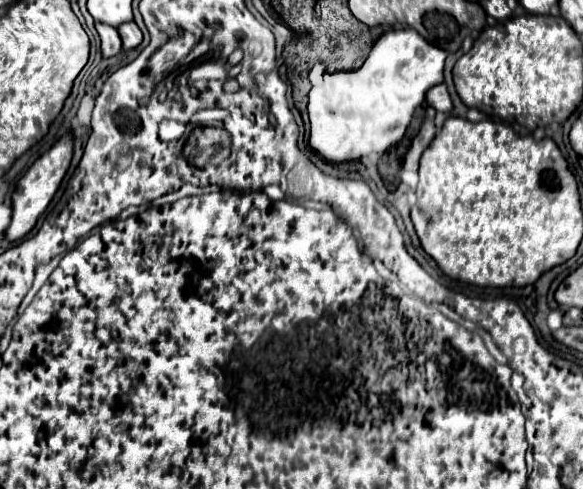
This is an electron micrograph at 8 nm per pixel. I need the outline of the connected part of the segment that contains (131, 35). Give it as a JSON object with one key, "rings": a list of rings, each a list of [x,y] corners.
{"rings":[[[134,21],[122,23],[122,25],[118,27],[118,33],[120,33],[120,39],[122,39],[122,49],[124,49],[124,51],[138,47],[140,41],[142,41],[142,31],[138,29],[138,25],[136,25]]]}

